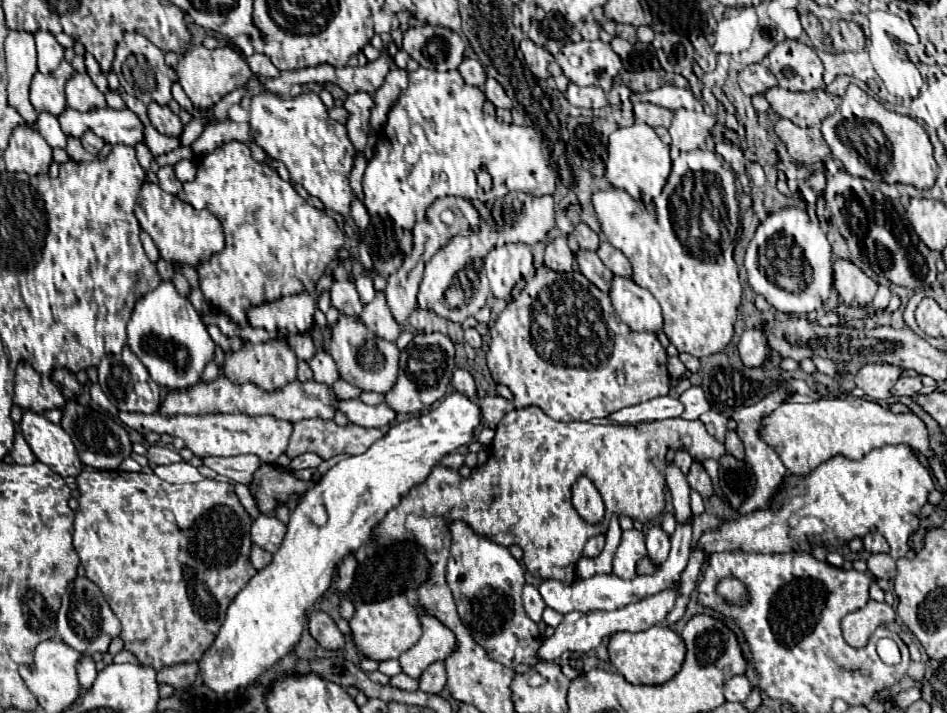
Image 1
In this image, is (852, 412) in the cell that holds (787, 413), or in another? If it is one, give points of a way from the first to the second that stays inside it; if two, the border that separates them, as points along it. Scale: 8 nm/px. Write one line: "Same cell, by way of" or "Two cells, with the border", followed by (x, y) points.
Same cell, by way of (820, 414)

